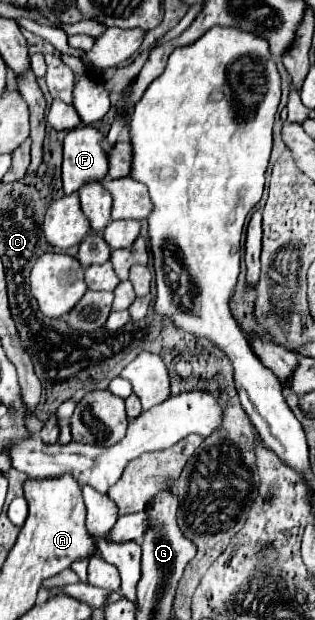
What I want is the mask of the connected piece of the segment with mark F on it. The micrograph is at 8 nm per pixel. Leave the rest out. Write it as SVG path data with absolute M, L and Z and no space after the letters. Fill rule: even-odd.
M77 127L67 133L63 145L63 191L71 195L79 187L107 177L107 151L99 145L101 133L93 127Z

